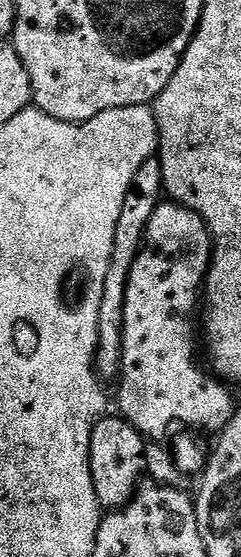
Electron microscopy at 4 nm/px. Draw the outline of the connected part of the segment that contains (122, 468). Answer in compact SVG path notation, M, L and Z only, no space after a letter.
M110 413L99 419L92 429L90 468L92 485L96 485L98 504L104 509L117 509L128 501L143 482L146 470L146 436L139 433L121 414Z

